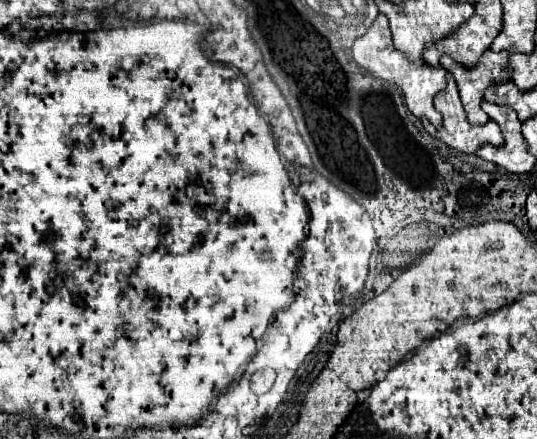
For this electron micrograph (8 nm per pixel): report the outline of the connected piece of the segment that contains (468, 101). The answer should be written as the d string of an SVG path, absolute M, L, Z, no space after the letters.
M490 49L486 51L486 55L482 55L482 59L478 61L478 67L466 69L466 67L456 67L452 63L450 57L442 57L440 65L448 69L448 73L456 79L458 91L460 91L460 99L466 111L466 119L472 125L484 125L488 123L488 115L480 109L482 97L486 87L490 85L504 85L508 81L512 81L512 67L510 67L510 53L508 51L500 51L500 53L492 53Z

